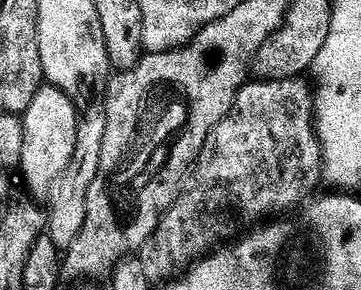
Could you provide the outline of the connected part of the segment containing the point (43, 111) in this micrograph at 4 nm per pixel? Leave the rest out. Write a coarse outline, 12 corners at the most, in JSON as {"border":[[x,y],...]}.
{"border":[[47,83],[20,117],[22,184],[36,199],[66,171],[78,106]]}

